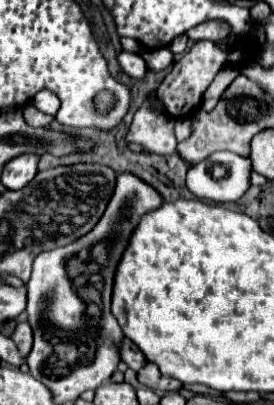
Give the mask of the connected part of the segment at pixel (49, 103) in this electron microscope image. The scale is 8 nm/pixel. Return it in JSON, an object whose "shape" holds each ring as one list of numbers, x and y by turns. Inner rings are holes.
{"shape":[[40,90,40,92,32,98,32,104,34,104,40,112,50,114,50,116,54,116,54,114,58,112,58,108,60,108,58,96,56,96,54,92,50,92,50,90]]}

